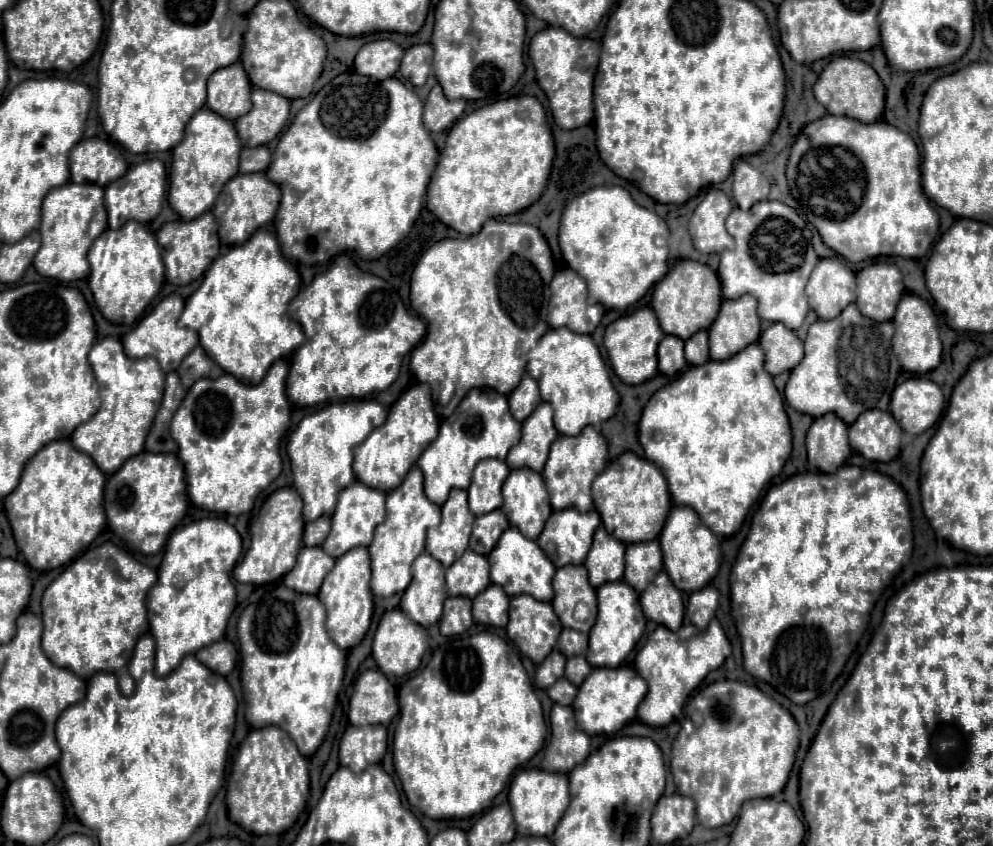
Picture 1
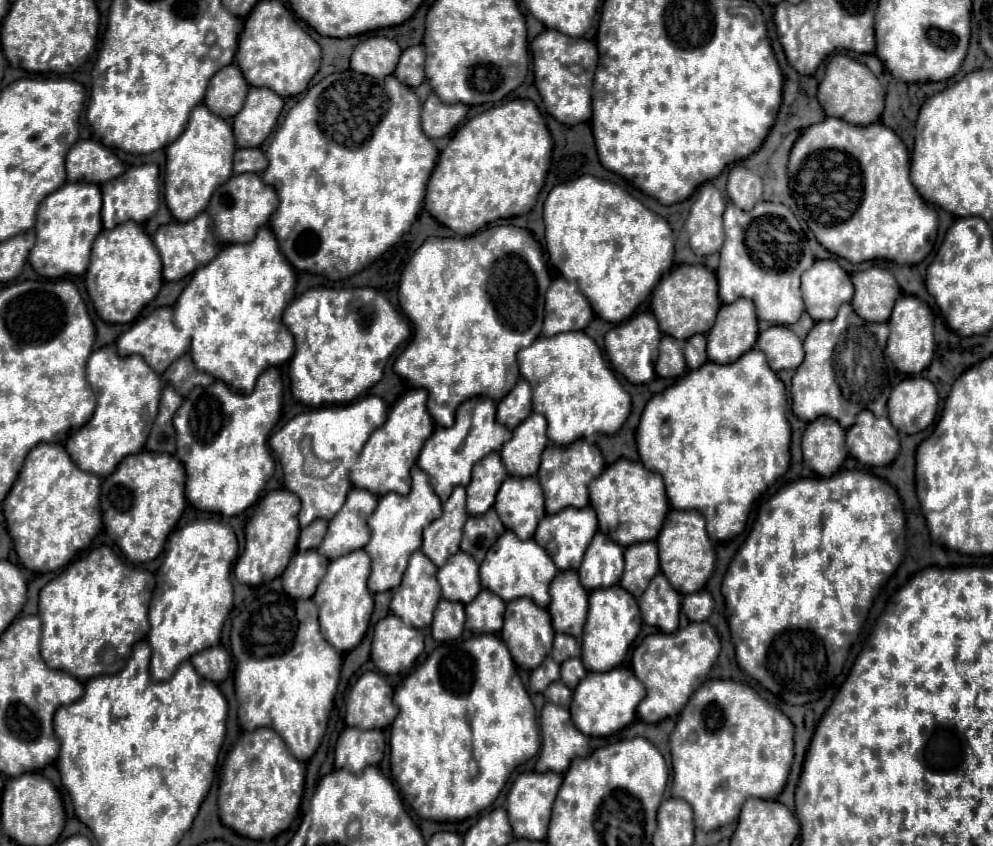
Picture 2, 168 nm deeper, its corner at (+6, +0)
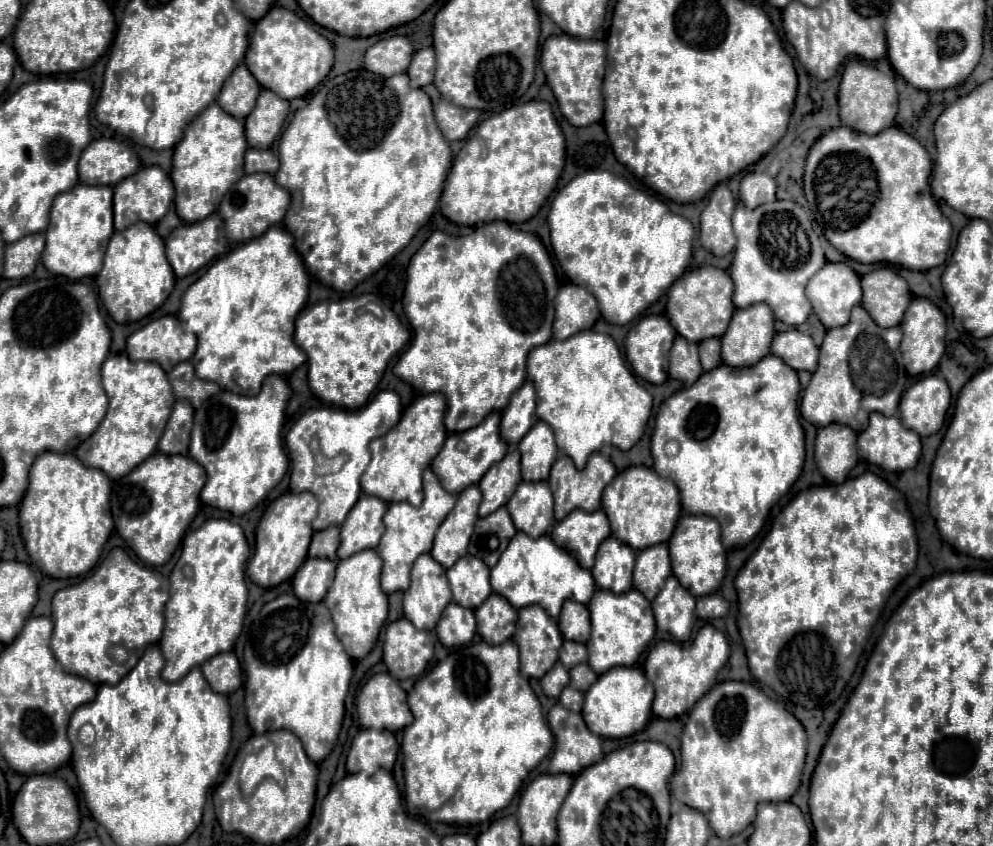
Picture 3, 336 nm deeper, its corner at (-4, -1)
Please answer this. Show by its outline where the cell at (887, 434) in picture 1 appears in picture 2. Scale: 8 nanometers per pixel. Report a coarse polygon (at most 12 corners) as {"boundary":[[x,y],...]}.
{"boundary":[[857,414],[847,450],[865,466],[885,466],[899,434],[885,416]]}

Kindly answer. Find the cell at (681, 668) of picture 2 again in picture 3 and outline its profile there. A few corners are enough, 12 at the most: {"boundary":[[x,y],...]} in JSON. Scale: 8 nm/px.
{"boundary":[[713,625],[645,659],[653,713],[685,715],[715,683],[729,643]]}

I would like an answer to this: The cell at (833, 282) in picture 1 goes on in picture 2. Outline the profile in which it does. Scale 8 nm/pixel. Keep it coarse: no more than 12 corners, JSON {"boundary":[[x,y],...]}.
{"boundary":[[815,260],[801,278],[805,310],[833,320],[851,302],[837,260]]}

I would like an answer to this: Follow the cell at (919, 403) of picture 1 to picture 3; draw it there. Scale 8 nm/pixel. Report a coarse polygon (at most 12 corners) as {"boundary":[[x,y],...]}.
{"boundary":[[941,375],[919,379],[899,403],[921,437],[941,429],[951,403]]}

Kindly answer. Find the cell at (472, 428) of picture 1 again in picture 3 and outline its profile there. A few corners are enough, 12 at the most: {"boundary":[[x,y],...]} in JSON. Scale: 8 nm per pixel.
{"boundary":[[499,413],[451,433],[431,463],[449,493],[501,461]]}

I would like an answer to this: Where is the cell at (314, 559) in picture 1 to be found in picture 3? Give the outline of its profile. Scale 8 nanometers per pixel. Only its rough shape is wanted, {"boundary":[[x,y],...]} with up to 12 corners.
{"boundary":[[307,559],[293,593],[319,603],[333,583],[337,561]]}

